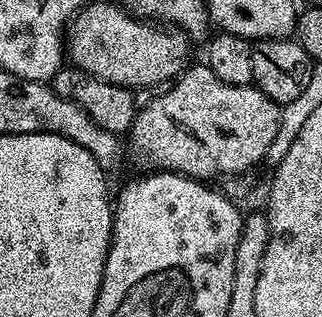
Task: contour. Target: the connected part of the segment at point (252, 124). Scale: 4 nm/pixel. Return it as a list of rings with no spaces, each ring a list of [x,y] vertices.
[[[193,65],[165,90],[157,93],[162,95],[155,96],[146,107],[144,104],[138,110],[137,119],[131,128],[133,147],[139,158],[146,159],[153,166],[150,168],[176,171],[202,181],[212,180],[212,175],[237,177],[274,149],[282,108],[255,85],[227,85],[227,81],[219,81],[219,77],[215,77],[208,65]]]

